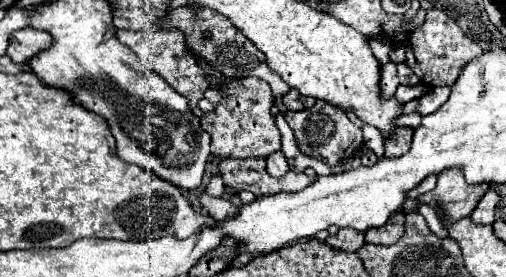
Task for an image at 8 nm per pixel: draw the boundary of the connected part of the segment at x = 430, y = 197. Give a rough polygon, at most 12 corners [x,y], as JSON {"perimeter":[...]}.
{"perimeter":[[460,168],[438,176],[432,192],[406,200],[404,214],[432,206],[448,226],[472,214],[490,182],[468,184]]}

